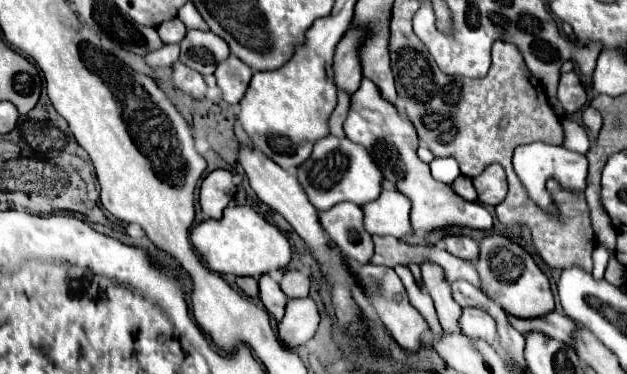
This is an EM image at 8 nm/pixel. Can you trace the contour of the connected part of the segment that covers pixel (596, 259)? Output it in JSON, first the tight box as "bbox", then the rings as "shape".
{"bbox":[591,246,609,280],"shape":[[[597,246],[595,252],[593,252],[593,272],[591,272],[595,280],[603,278],[607,262],[609,262],[609,252],[605,252],[601,246]]]}

